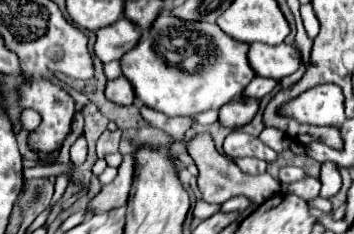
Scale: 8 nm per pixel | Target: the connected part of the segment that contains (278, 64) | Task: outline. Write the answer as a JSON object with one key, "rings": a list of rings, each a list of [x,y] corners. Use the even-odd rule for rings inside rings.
{"rings":[[[250,44],[248,62],[256,72],[256,76],[282,80],[284,76],[298,70],[300,54],[288,44],[278,44],[278,46]]]}

